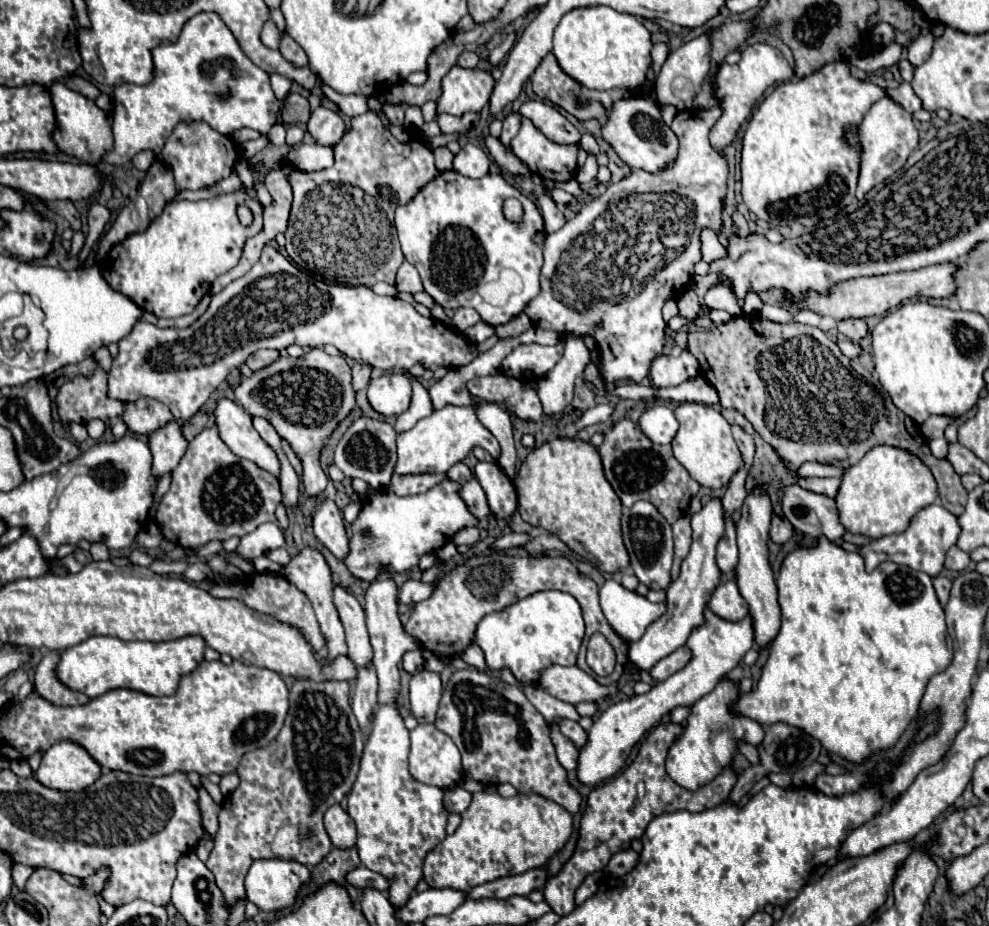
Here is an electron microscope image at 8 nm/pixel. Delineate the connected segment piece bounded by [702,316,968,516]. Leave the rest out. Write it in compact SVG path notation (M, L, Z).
M738 316L706 332L702 354L708 362L708 370L704 374L710 380L710 384L718 390L722 408L734 408L740 414L744 414L752 422L754 430L776 450L788 472L796 472L798 466L806 460L850 468L872 446L890 444L922 458L938 482L942 506L956 516L964 512L968 492L964 490L960 476L954 472L952 464L948 460L938 460L932 456L918 424L892 404L886 390L880 386L878 378L874 378L856 360L846 358L836 346L836 342L820 328L800 322L780 324L772 320L760 320L758 316Z

